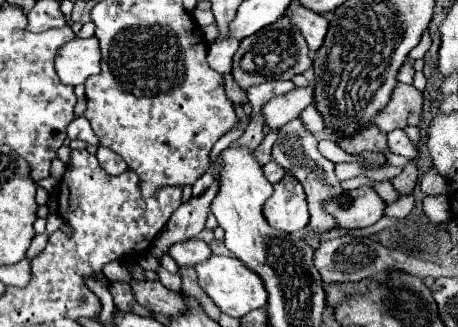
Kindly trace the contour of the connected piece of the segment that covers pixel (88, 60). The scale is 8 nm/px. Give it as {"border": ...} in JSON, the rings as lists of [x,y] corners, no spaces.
{"border":[[[75,38],[65,44],[55,60],[55,70],[63,84],[83,84],[89,76],[101,72],[101,52],[99,40],[93,38]]]}

